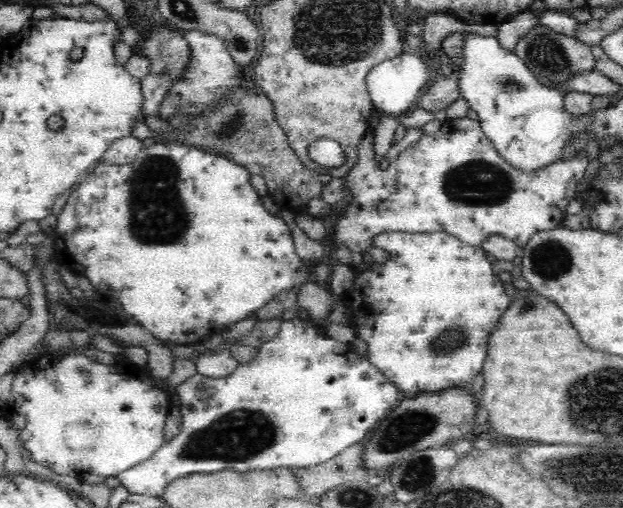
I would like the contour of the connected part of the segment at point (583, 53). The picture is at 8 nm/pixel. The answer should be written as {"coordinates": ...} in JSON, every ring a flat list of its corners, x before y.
{"coordinates":[[542,25,530,30,528,36,522,36,522,40,518,40,514,52,540,80,552,84,562,84,572,76,578,76,578,74,588,72,588,70,596,70,594,54,588,44]]}

